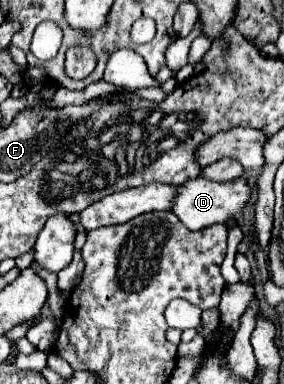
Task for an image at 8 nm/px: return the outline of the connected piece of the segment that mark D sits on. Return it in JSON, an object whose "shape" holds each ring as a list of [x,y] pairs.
{"shape":[[[202,174],[198,178],[186,180],[176,188],[176,198],[172,200],[172,212],[180,218],[180,222],[188,230],[202,230],[216,222],[226,222],[228,218],[234,218],[244,210],[244,206],[250,202],[250,186],[244,178],[236,178],[232,182],[214,182],[204,178]]]}

